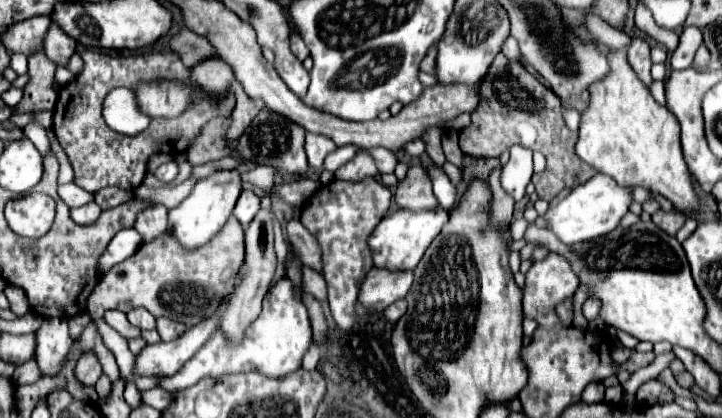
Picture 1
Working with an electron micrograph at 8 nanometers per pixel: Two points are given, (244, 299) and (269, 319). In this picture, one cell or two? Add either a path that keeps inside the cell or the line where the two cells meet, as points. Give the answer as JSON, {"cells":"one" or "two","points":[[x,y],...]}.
{"cells":"two","points":[[238,345],[243,342],[250,324],[255,322],[256,318],[261,314],[263,299],[269,290]]}

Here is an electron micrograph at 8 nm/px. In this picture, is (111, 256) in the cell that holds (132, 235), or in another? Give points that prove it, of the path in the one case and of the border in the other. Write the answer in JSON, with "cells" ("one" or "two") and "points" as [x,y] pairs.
{"cells":"one","points":[[125,249]]}

